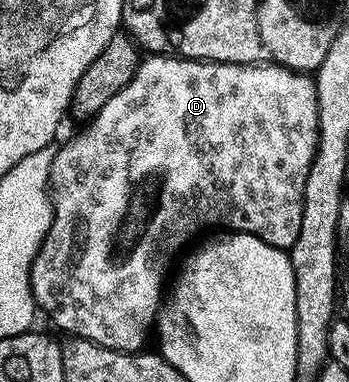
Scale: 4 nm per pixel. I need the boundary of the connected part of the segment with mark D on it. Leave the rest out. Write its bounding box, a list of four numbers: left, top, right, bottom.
[32,53,319,353]

